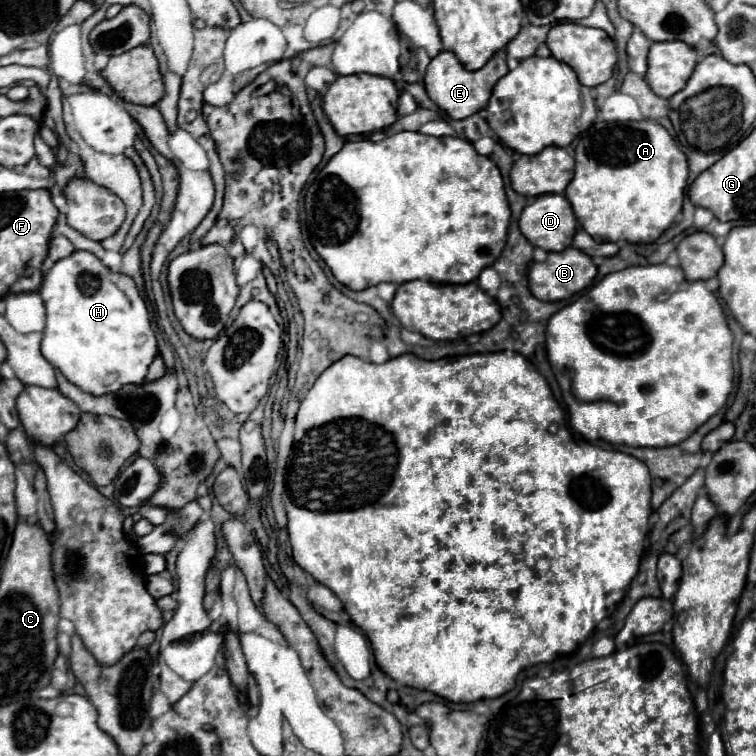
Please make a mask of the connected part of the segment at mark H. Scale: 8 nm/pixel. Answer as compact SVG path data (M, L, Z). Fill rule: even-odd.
M75 250L71 256L57 260L53 268L47 270L39 294L47 308L41 352L55 368L63 372L63 376L67 376L67 380L95 396L117 392L125 384L145 382L147 370L157 356L157 340L151 330L147 306L139 296L135 282L127 274L111 272L95 254Z

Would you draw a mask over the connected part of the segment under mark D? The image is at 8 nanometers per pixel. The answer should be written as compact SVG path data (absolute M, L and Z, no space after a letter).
M547 194L533 198L525 206L519 228L533 246L547 252L561 252L571 246L577 220L563 194Z

